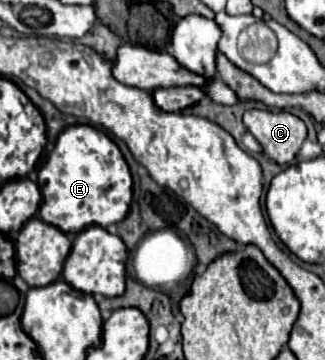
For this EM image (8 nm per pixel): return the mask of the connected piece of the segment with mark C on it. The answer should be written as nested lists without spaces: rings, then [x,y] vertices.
[[[251,109],[243,115],[243,123],[259,141],[263,153],[279,165],[291,163],[307,137],[305,123],[287,111],[271,113]]]

